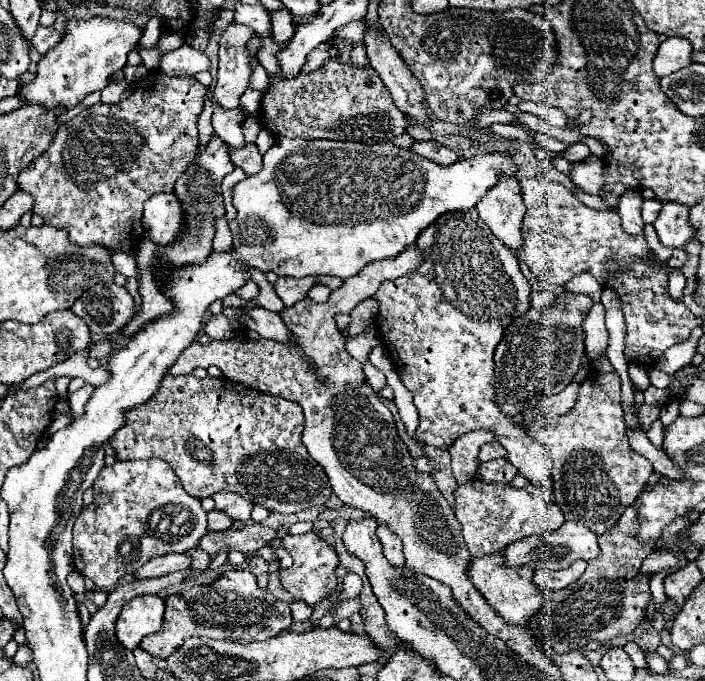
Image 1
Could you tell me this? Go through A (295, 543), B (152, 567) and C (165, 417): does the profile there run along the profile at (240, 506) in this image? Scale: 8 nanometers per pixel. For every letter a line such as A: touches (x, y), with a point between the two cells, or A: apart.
A: apart
B: apart
C: touches (236, 494)

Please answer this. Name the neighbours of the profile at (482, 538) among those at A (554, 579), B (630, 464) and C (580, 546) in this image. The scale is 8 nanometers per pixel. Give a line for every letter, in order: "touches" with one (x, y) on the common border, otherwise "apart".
A: apart
B: touches (558, 504)
C: touches (532, 535)

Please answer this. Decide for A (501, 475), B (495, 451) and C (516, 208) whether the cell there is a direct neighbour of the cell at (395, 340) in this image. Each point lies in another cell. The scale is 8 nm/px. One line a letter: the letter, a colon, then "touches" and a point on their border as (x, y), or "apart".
A: touches (512, 463)
B: touches (501, 445)
C: touches (494, 234)

